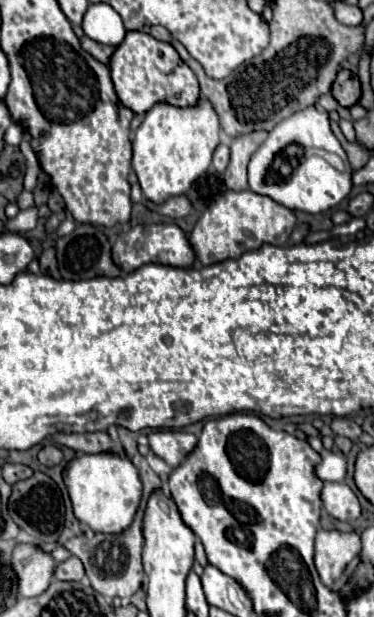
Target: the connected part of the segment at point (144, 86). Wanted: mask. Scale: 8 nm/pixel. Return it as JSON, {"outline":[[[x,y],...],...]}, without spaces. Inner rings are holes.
{"outline":[[[139,30],[127,32],[109,60],[109,70],[117,96],[135,114],[145,114],[153,104],[165,100],[173,106],[191,106],[199,100],[199,84],[193,70],[189,70],[169,42],[161,42],[151,34]]]}

